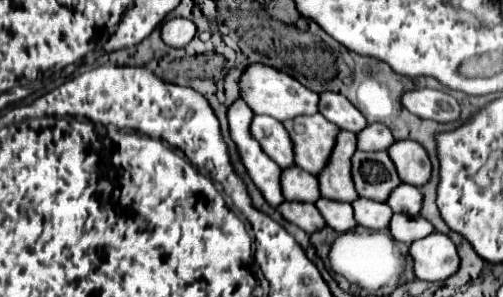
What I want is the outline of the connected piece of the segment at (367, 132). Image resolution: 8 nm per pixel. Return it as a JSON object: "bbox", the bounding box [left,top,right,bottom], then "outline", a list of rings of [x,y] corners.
{"bbox":[358,123,394,151],"outline":[[[372,123],[366,125],[358,135],[358,149],[362,151],[386,151],[386,147],[390,147],[390,143],[394,141],[390,129],[382,123]]]}

